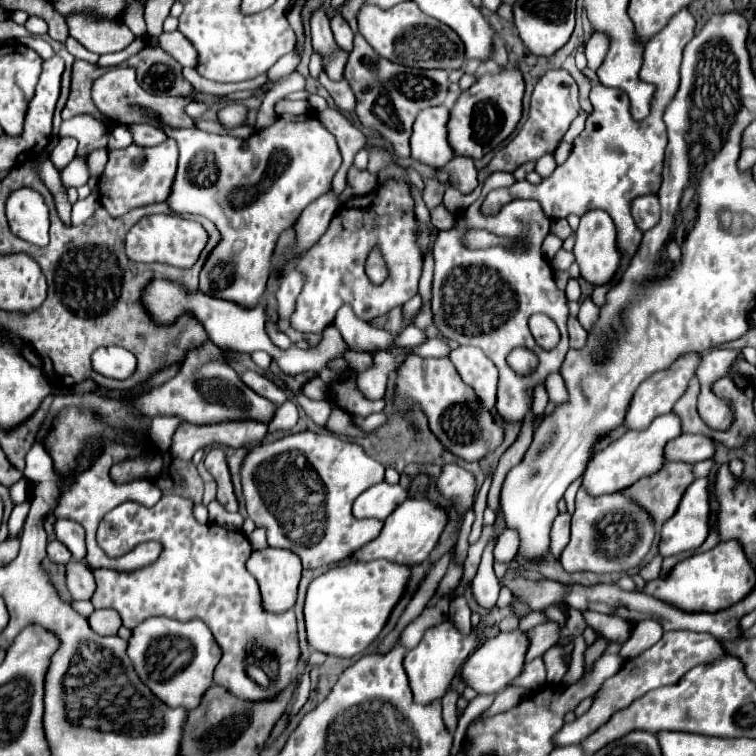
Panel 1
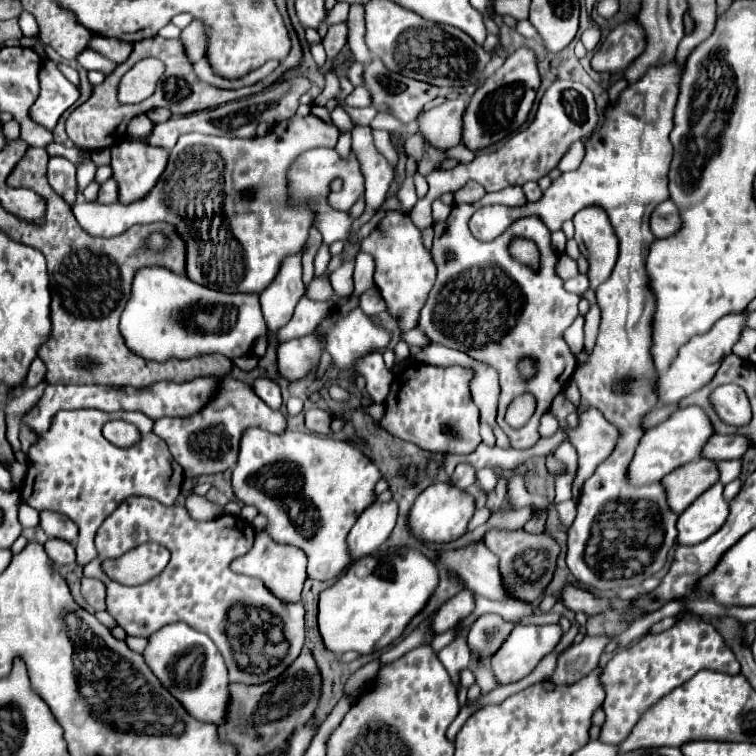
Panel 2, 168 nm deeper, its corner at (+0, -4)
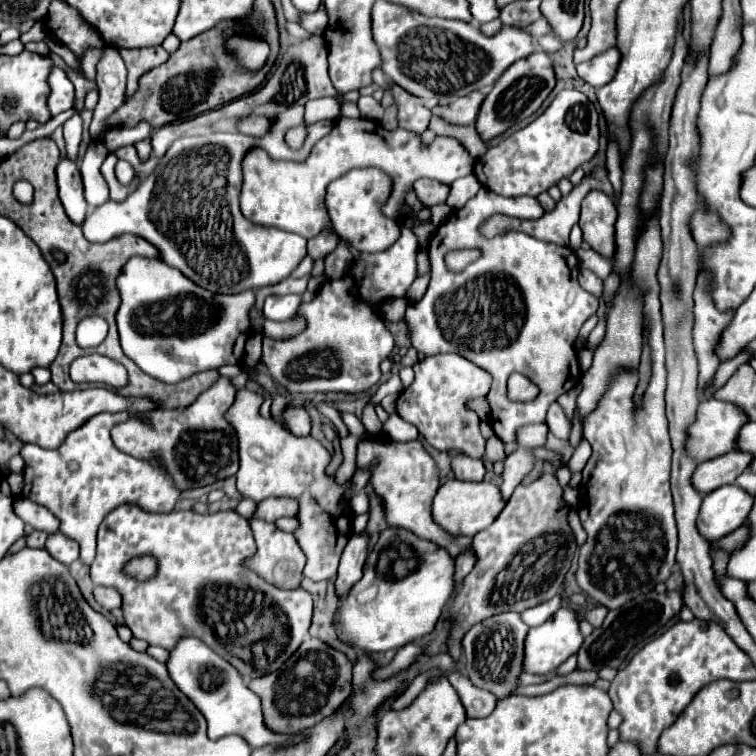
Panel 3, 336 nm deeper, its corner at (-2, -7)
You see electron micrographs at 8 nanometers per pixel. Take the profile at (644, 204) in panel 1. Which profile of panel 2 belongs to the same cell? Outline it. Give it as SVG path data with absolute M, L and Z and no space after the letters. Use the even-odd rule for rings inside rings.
M669 199L659 203L651 213L651 233L655 237L669 237L675 229L679 229L679 225L679 209Z

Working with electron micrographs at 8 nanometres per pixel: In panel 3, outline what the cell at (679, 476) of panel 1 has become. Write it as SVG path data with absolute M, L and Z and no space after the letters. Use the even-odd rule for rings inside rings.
M733 450L725 456L717 456L713 460L701 462L697 466L697 472L693 474L693 484L697 484L697 490L703 494L709 494L711 490L725 484L735 484L735 478L749 468L751 460L753 454Z

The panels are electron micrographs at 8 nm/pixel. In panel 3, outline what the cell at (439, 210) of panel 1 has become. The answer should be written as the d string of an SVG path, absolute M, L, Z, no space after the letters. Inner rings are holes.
M421 276L419 280L415 280L415 284L407 290L407 300L409 300L411 304L413 304L413 302L417 302L417 300L425 294L427 284L429 284L429 276Z

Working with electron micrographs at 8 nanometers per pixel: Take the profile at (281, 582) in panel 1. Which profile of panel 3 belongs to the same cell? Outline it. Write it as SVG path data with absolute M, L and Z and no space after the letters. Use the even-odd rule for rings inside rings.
M251 518L249 526L257 542L257 554L247 562L247 566L253 568L269 584L277 584L277 588L297 588L303 578L305 554L301 552L301 546L297 544L295 536L279 530L275 524L269 524L261 518Z

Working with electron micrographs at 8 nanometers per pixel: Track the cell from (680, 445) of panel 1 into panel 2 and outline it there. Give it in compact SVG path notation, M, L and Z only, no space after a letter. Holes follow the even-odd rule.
M713 435L703 451L701 457L711 459L711 461L727 461L727 459L739 459L747 449L749 441L741 435Z

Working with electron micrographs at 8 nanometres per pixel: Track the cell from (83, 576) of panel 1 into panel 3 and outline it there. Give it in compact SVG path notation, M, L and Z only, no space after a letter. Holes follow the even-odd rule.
M97 586L97 588L93 590L93 594L95 594L95 600L97 600L97 602L99 602L103 608L107 608L107 610L119 608L119 606L121 606L121 602L123 602L121 594L119 594L115 588Z

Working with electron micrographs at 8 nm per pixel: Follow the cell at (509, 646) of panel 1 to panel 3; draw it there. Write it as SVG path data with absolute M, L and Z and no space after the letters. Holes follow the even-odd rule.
M569 606L559 608L545 624L531 628L525 640L525 672L531 674L551 674L559 664L563 664L569 656L577 654L583 644L583 634L579 630L577 612Z

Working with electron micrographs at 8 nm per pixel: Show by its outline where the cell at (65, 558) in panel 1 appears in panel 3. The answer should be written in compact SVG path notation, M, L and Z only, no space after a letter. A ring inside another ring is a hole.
M51 532L47 536L45 550L63 564L73 564L79 558L79 544L61 532Z

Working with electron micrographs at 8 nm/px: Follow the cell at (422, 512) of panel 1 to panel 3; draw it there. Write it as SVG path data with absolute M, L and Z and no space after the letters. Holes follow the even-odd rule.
M449 480L433 498L433 518L437 524L441 524L449 534L461 534L461 536L475 536L477 532L491 526L497 518L497 514L503 510L505 500L501 498L499 486L493 482L463 482L463 480Z

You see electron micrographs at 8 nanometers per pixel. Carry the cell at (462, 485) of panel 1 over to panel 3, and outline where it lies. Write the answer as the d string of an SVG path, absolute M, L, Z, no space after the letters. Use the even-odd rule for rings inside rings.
M457 454L451 458L451 468L457 480L481 482L485 476L485 466L479 458L469 458L465 454Z

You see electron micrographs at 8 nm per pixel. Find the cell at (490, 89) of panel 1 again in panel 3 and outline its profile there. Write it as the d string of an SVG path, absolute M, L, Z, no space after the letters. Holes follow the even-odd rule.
M537 50L531 56L527 56L525 60L517 60L493 86L493 90L487 94L485 104L481 106L481 112L477 116L477 132L479 136L489 142L495 136L501 136L503 132L507 132L511 126L523 122L525 118L529 118L531 114L535 114L541 104L545 102L545 98L551 94L551 90L555 88L555 72L553 72L553 60L547 52Z

